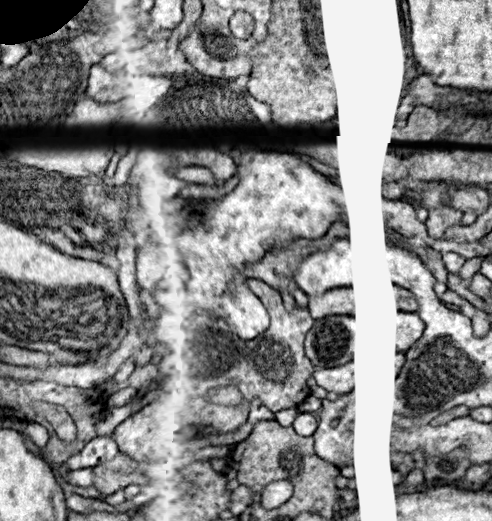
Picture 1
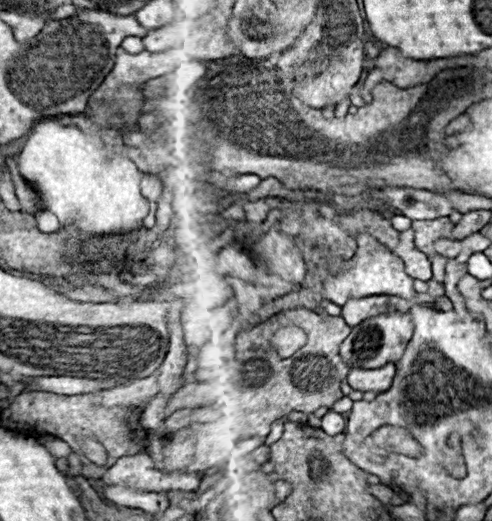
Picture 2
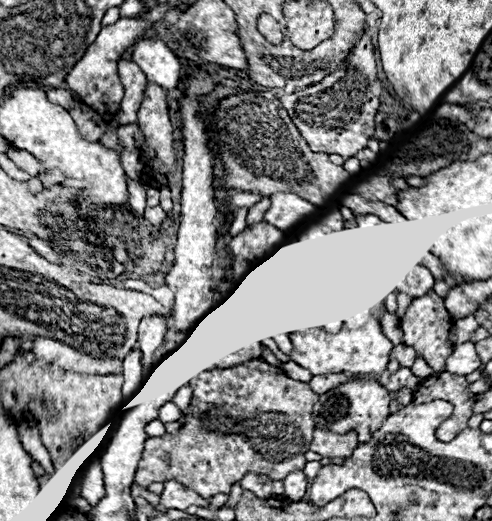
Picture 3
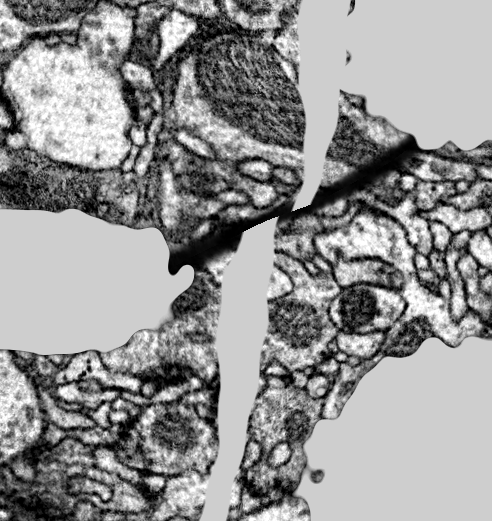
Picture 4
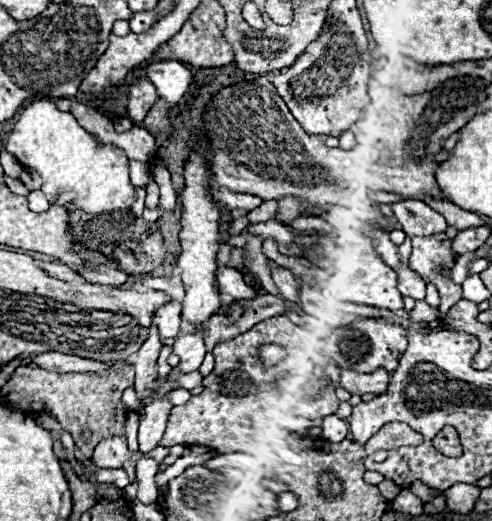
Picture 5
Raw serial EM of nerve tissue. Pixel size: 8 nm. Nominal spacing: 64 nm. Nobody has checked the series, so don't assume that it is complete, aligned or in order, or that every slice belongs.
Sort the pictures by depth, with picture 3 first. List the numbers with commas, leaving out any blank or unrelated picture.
3, 5, 2, 4, 1

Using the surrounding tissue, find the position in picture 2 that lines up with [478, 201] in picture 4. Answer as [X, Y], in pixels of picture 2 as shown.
[472, 229]

